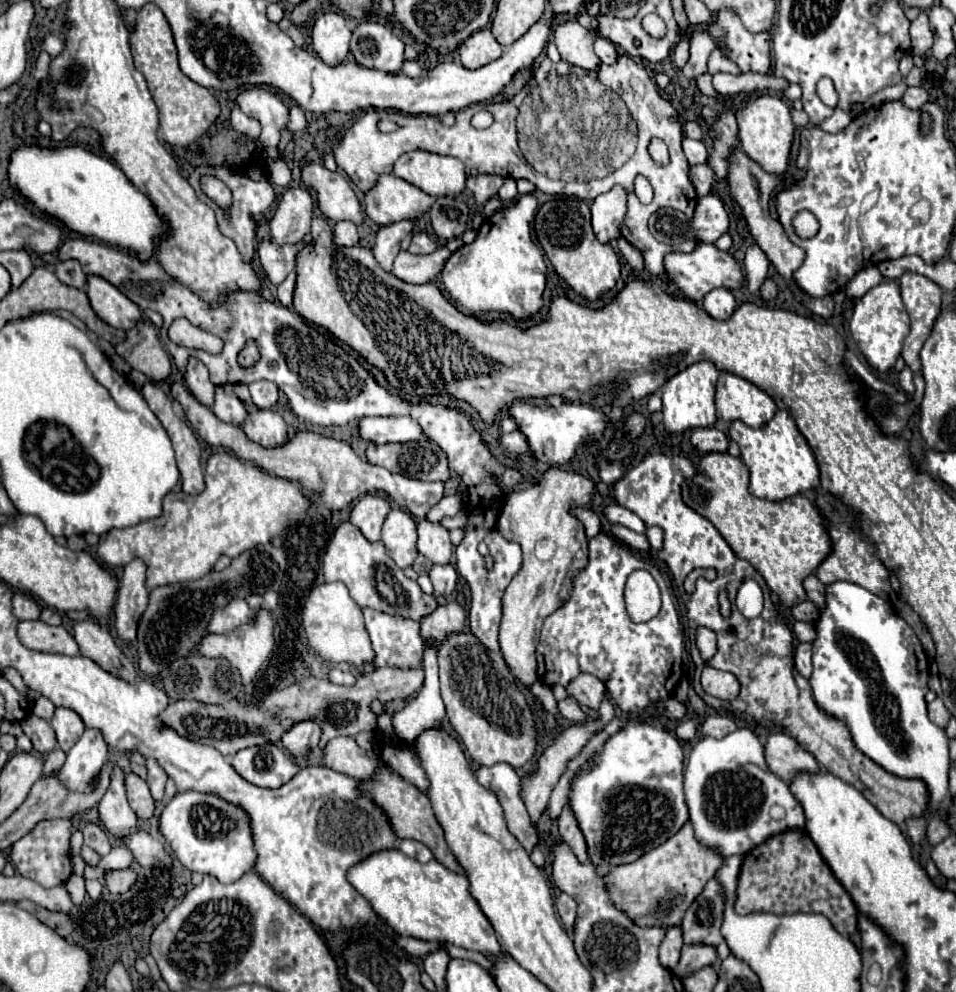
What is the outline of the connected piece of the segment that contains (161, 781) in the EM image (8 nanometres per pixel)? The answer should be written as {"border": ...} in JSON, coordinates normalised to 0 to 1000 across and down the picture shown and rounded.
{"border":[[[154,767],[154,791],[158,795],[158,801],[162,807],[171,807],[173,801],[171,801],[171,795],[173,795],[173,789],[175,789],[177,783],[173,783],[173,777],[162,769],[162,767]]]}

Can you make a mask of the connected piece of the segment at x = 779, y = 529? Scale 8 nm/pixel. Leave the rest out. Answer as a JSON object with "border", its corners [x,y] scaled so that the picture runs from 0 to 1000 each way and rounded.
{"border":[[[740,457],[731,465],[731,477],[717,485],[714,489],[714,505],[740,521],[748,533],[754,537],[754,541],[763,547],[767,557],[773,564],[781,564],[802,586],[804,594],[815,600],[817,608],[823,612],[838,608],[844,604],[840,594],[840,584],[853,578],[853,574],[869,559],[871,555],[871,543],[867,539],[867,531],[857,519],[857,513],[850,505],[846,505],[840,499],[832,499],[819,505],[800,505],[794,501],[788,501],[783,497],[783,481],[781,471],[773,461],[767,461],[763,457]]]}

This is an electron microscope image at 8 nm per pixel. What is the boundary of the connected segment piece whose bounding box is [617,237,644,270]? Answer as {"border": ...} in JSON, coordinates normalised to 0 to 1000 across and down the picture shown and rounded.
{"border":[[[652,239],[645,243],[645,247],[650,256],[663,271],[672,272],[674,270],[673,259],[665,249]]]}

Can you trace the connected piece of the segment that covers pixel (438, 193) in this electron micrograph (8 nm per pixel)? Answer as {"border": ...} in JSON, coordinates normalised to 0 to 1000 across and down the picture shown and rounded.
{"border":[[[432,152],[415,160],[411,174],[451,199],[476,199],[486,193],[486,172],[476,158]]]}

